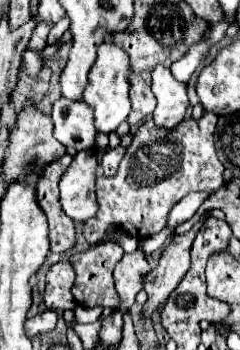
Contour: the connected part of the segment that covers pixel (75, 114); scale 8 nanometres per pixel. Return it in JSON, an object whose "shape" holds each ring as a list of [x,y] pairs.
{"shape":[[[65,97],[53,103],[51,119],[55,123],[55,139],[75,151],[93,149],[97,129],[93,125],[93,109],[83,101],[69,101]]]}

